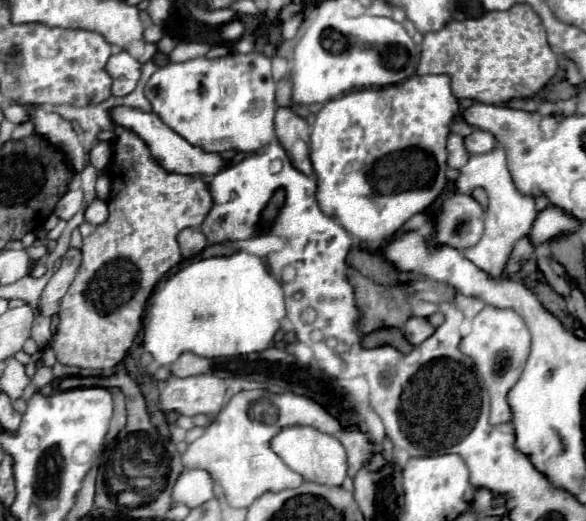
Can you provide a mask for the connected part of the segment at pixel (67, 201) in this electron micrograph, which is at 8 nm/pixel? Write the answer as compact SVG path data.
M68 190L60 202L56 204L56 210L54 214L62 220L70 220L80 208L84 206L84 200L82 200L82 190Z

